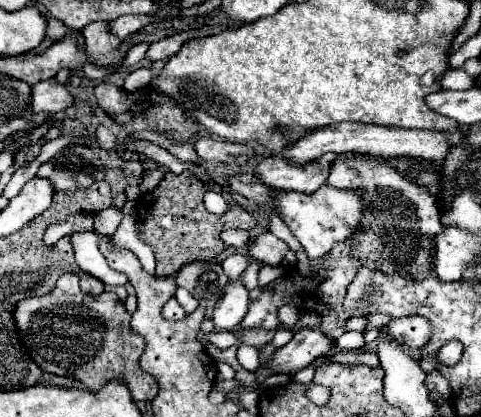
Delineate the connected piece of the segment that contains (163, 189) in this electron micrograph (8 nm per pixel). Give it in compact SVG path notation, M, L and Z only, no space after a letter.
M164 169L164 179L160 185L141 195L138 199L138 233L140 239L152 247L156 255L156 275L168 277L176 275L180 267L194 259L214 259L220 255L226 245L220 241L220 233L226 229L252 229L256 225L254 215L244 211L240 205L236 205L234 197L226 193L220 185L212 185L212 191L222 193L228 201L228 211L224 215L212 215L204 207L204 195L208 191L208 185L198 185L194 177L190 177L190 171L184 171L180 175L174 175L172 171Z

